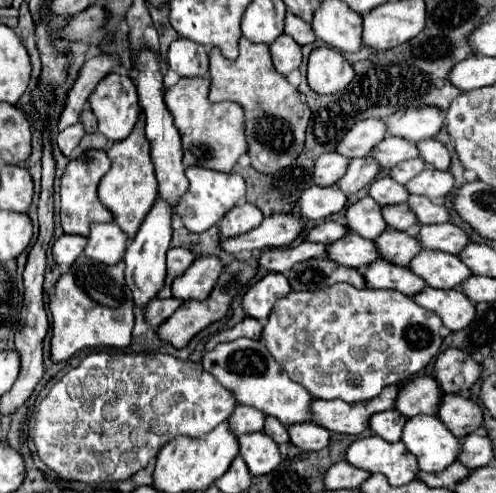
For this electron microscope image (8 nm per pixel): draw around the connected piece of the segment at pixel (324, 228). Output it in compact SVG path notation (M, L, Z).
M324 221L312 229L306 231L304 235L304 241L310 241L310 243L322 243L322 245L330 245L332 241L338 241L340 237L344 237L346 229L344 225L340 223L334 223L334 221Z

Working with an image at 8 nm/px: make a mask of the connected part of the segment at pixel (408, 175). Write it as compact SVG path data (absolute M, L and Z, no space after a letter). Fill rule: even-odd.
M420 157L416 159L408 159L408 161L402 161L400 165L392 167L390 169L390 177L394 181L400 181L400 185L404 185L406 181L410 181L412 177L416 177L416 173L420 173L424 169L424 161L420 161Z

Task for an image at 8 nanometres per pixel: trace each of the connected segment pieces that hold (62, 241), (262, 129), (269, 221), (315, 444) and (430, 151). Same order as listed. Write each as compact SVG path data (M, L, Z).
M64 233L54 241L52 257L58 265L62 265L62 263L72 265L76 261L76 257L84 251L84 245L86 245L86 237Z
M240 39L240 55L236 61L222 57L220 49L210 49L210 101L234 101L244 109L244 135L248 141L248 155L252 159L252 167L260 173L276 173L294 163L294 159L302 153L304 133L310 119L310 109L306 103L298 101L298 91L276 73L268 45L252 43L248 39Z
M290 213L272 215L272 217L266 217L260 223L260 227L252 229L252 233L244 237L234 237L232 241L222 241L220 245L228 253L236 253L244 249L262 251L270 247L286 247L304 231L304 223L306 221L300 221L300 217L294 217Z
M312 421L296 423L288 427L288 435L290 435L290 443L304 451L320 451L328 445L330 439L330 433Z
M426 139L426 141L416 143L416 147L418 147L418 151L420 151L420 157L422 157L426 163L430 163L432 167L442 169L442 171L446 171L446 169L450 167L450 153L448 153L448 149L446 149L440 141L436 141L436 139Z

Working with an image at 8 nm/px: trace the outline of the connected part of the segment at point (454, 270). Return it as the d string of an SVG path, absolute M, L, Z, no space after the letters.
M422 249L410 261L408 269L434 289L454 289L460 285L460 281L464 281L464 277L472 275L472 271L458 259L458 255L430 249Z

